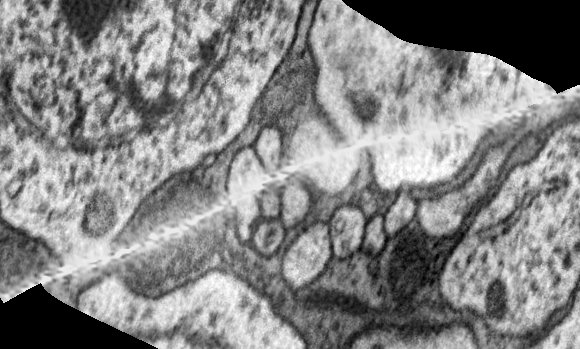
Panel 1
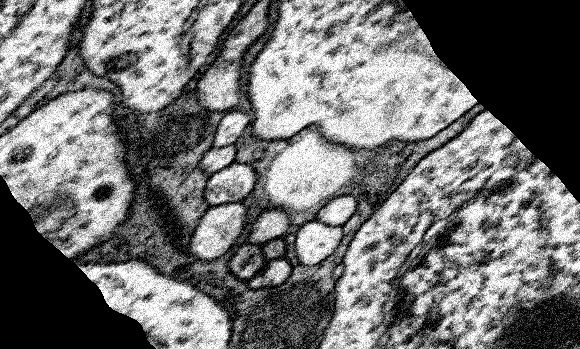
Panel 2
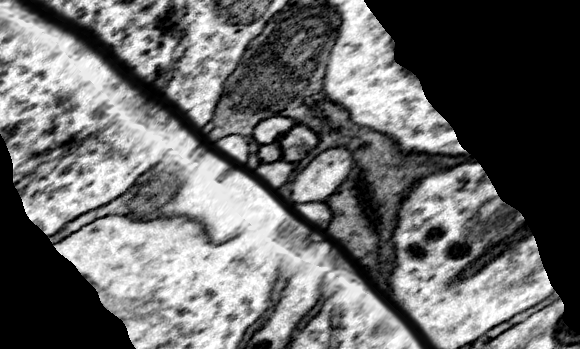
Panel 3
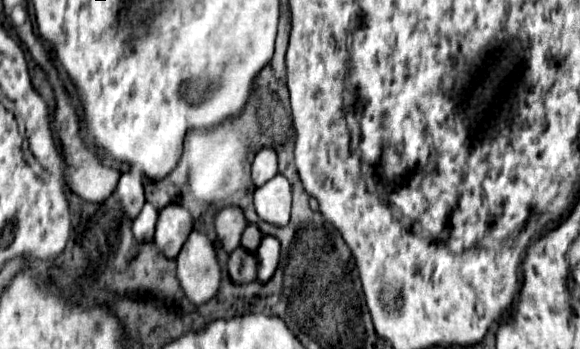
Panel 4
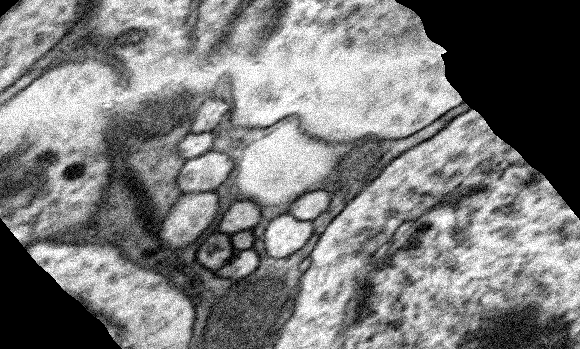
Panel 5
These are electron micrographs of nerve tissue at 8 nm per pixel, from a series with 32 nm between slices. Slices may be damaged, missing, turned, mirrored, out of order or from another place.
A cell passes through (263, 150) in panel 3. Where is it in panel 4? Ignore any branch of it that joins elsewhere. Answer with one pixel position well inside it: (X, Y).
(250, 239)

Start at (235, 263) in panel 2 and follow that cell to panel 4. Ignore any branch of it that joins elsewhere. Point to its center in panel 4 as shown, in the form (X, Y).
(241, 266)

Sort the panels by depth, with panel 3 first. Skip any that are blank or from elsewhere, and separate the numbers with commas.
3, 5, 2, 1, 4

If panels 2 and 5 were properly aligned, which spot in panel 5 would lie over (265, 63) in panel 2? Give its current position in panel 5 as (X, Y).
(268, 53)

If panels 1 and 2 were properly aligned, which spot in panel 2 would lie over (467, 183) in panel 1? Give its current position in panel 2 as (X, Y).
(238, 54)

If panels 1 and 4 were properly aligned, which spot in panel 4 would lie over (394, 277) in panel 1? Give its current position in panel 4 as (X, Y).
(111, 252)

